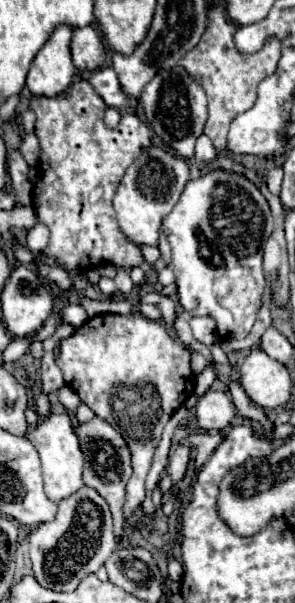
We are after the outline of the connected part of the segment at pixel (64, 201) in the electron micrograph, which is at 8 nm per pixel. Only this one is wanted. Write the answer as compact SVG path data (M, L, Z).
M86 80L74 82L64 94L54 96L52 100L48 98L34 98L30 100L30 108L36 112L36 134L40 138L40 170L41 177L34 184L33 202L34 210L38 214L38 220L50 230L50 242L46 248L46 254L54 256L58 262L62 262L70 274L64 268L48 268L42 266L42 274L46 280L56 282L62 290L68 290L72 286L72 276L82 268L98 266L100 262L116 262L118 266L138 266L142 262L140 250L126 240L126 236L118 228L118 220L112 208L112 200L116 196L116 188L120 186L120 180L124 178L124 172L136 160L140 154L140 148L150 146L152 132L148 124L144 124L136 114L124 112L122 122L114 128L108 130L102 122L106 104L104 100L94 92L94 88Z

